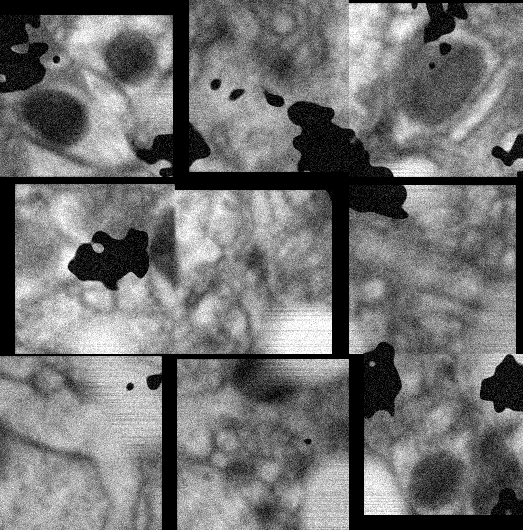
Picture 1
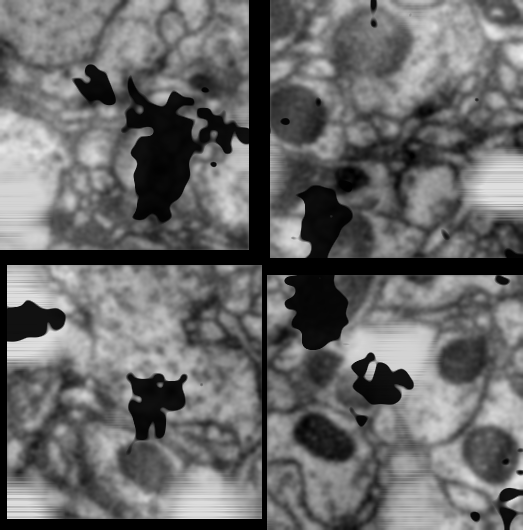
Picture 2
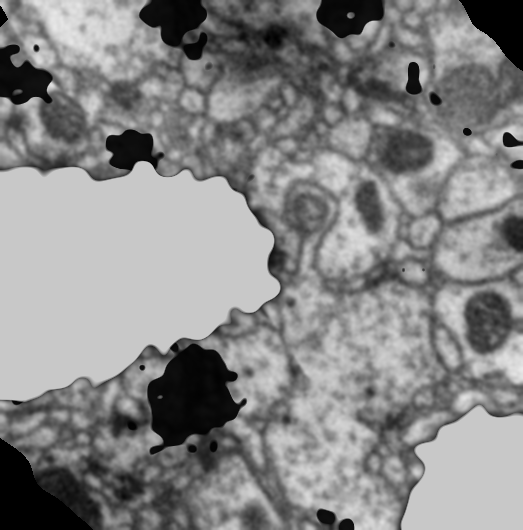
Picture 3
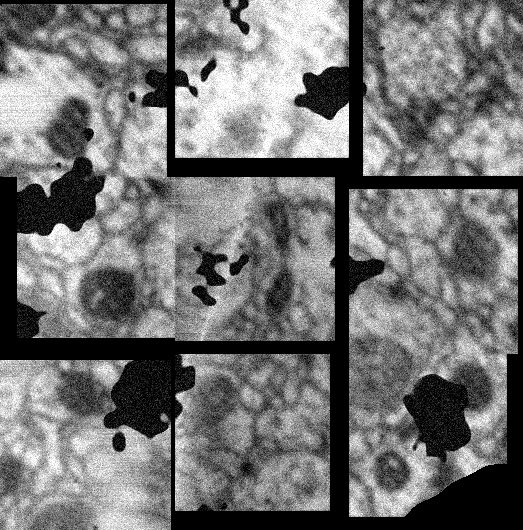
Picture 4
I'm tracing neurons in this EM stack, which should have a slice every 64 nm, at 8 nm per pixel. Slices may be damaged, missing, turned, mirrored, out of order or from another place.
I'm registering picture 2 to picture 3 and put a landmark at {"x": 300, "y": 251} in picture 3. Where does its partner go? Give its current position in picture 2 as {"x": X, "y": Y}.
{"x": 299, "y": 517}

